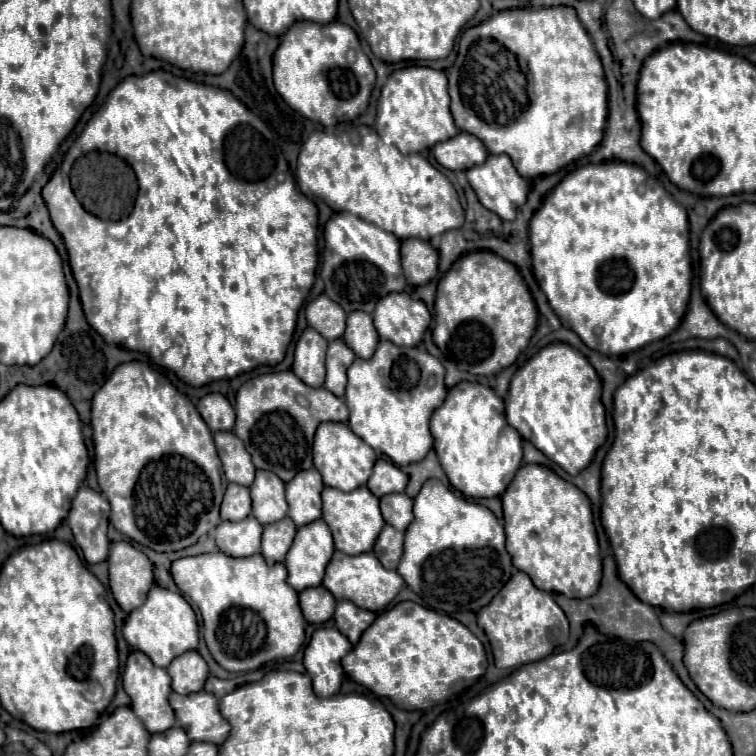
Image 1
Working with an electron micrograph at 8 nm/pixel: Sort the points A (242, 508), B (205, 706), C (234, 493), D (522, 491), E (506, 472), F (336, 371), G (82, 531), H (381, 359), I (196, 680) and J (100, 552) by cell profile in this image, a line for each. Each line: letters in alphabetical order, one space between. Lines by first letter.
A C
B
D
E
F
G J
H
I

